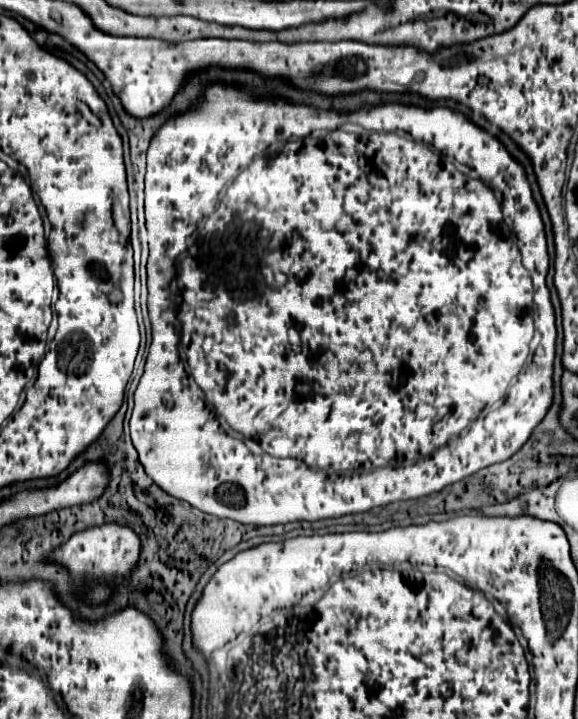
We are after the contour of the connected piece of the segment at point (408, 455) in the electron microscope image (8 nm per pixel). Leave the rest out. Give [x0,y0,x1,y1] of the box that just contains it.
[129,81,557,527]

